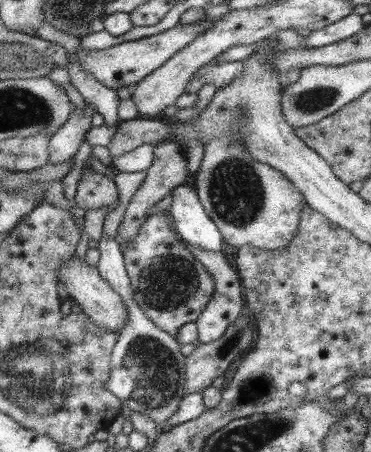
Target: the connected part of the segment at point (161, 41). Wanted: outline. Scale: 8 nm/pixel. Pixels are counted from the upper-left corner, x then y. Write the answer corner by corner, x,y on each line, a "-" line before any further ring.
206,18
193,24
177,24
164,32
136,40
122,42
103,50
82,51
77,47
75,57
80,62
80,71
92,75
96,81
110,89
121,85
134,85
143,81
150,73
164,65
173,55
190,45
197,37
213,25
215,21

